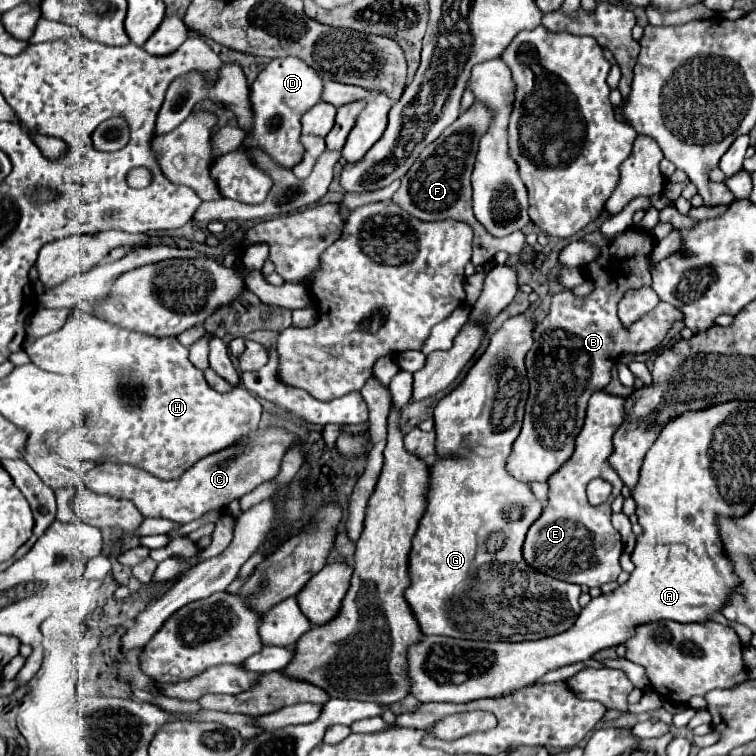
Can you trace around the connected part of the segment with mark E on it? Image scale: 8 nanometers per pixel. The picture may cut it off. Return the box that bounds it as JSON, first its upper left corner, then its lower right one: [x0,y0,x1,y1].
[524,390,626,588]

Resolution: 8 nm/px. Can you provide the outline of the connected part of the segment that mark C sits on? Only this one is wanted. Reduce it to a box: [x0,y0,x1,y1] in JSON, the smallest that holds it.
[86,428,296,524]

